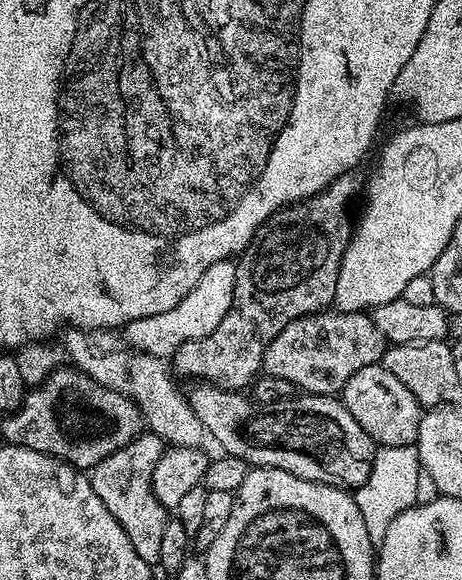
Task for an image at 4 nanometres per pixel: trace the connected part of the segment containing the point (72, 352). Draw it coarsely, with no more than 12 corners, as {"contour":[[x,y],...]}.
{"contour":[[70,328],[69,363],[132,400],[167,445],[214,435],[163,357],[114,330]]}

